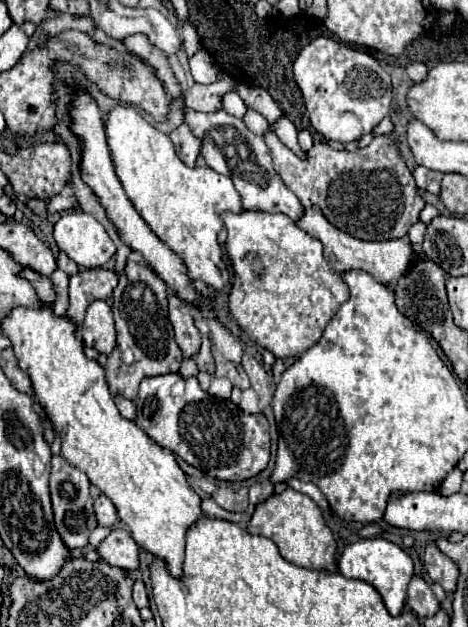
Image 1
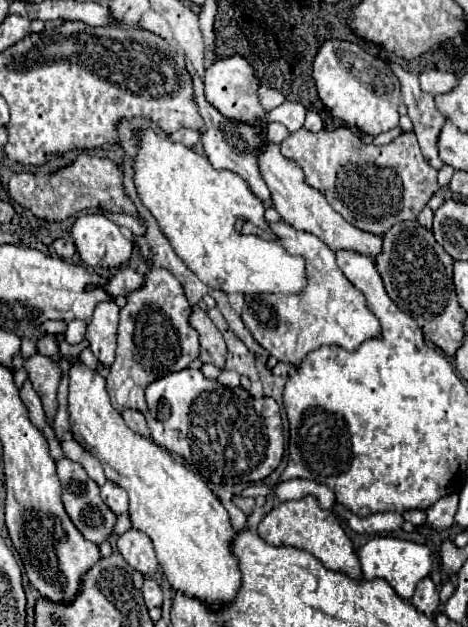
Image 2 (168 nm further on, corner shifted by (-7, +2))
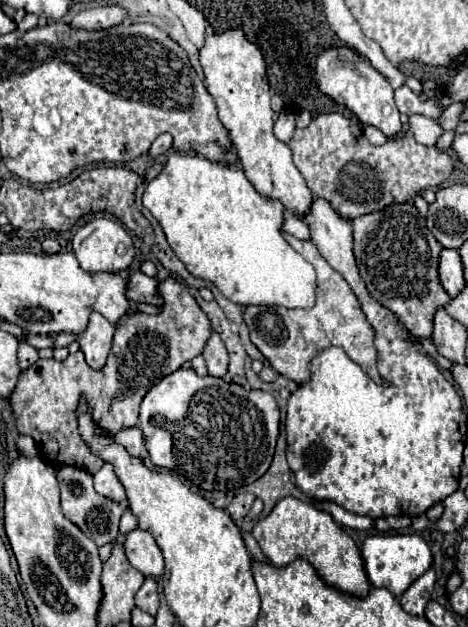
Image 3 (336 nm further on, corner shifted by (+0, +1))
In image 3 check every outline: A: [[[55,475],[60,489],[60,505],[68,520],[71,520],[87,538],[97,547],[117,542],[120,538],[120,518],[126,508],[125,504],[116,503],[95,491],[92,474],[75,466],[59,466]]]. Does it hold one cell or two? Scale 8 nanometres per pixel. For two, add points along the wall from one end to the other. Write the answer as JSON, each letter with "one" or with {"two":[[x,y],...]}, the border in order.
{"A":"one"}

